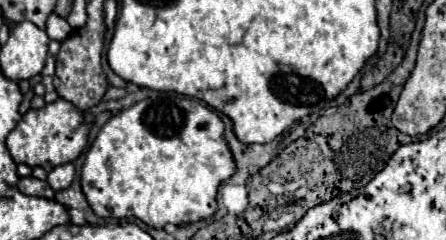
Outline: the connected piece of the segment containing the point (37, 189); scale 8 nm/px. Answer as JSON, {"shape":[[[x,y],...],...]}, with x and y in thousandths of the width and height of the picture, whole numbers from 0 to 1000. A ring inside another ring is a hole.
{"shape":[[[72,733],[45,742],[40,792],[45,792],[49,808],[58,808],[58,817],[90,817],[90,825],[108,825],[108,833],[121,825],[121,792],[108,775],[108,758],[81,750],[81,742],[72,742]]]}

